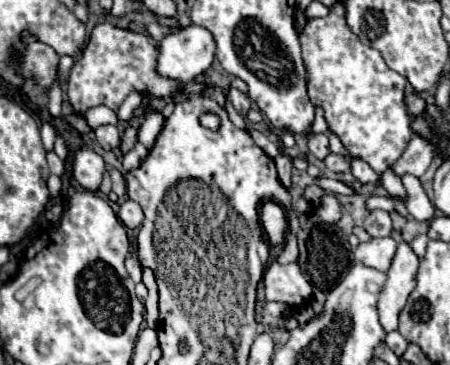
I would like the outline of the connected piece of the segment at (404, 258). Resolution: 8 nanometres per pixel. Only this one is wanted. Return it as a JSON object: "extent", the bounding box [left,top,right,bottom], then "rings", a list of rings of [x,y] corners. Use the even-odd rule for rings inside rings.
{"extent":[379,242,419,332],"rings":[[[399,242],[393,264],[387,272],[387,282],[379,298],[379,320],[385,332],[397,330],[397,320],[407,296],[415,288],[419,258],[407,242]]]}

